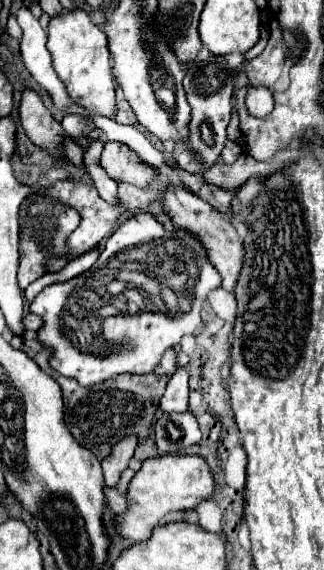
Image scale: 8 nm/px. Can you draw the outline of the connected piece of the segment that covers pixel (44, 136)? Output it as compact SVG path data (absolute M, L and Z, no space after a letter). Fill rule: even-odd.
M22 89L22 103L20 103L20 123L30 137L30 141L44 151L60 157L60 135L64 133L62 125L54 121L52 113L44 107L42 99L32 89Z

